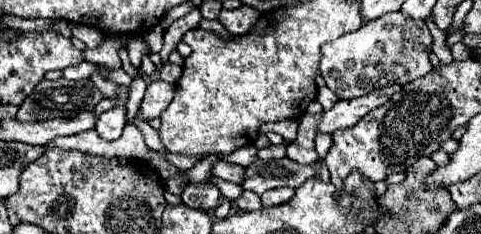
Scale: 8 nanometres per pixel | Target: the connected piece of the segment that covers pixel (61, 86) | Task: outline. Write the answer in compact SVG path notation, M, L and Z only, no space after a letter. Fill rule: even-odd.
M42 80L22 102L16 120L38 122L50 118L70 118L82 110L94 110L100 100L102 94L90 80Z

